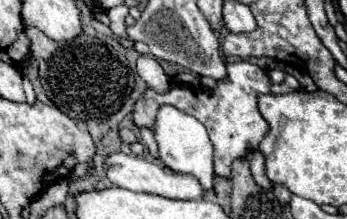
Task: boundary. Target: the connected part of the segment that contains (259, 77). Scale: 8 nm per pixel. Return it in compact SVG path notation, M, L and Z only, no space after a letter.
M238 61L238 63L228 63L228 79L222 79L214 91L206 89L188 89L174 85L170 93L158 93L154 89L146 89L140 101L134 105L134 125L150 127L156 121L156 107L160 103L172 103L180 111L188 111L196 119L200 119L208 133L212 135L214 143L214 167L218 175L230 177L230 165L234 159L240 155L246 155L252 147L258 147L264 135L268 133L268 123L258 111L258 95L260 93L270 93L272 81L264 69L260 69L254 63L248 61Z

